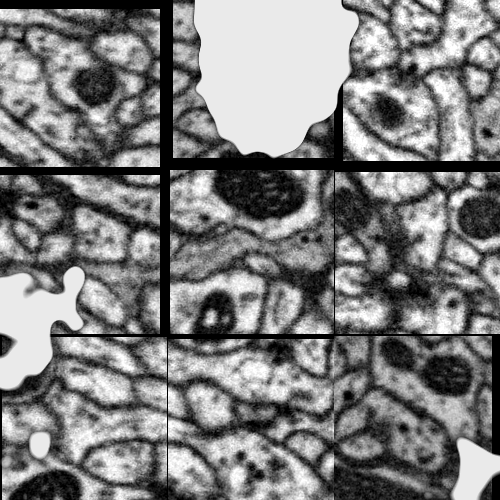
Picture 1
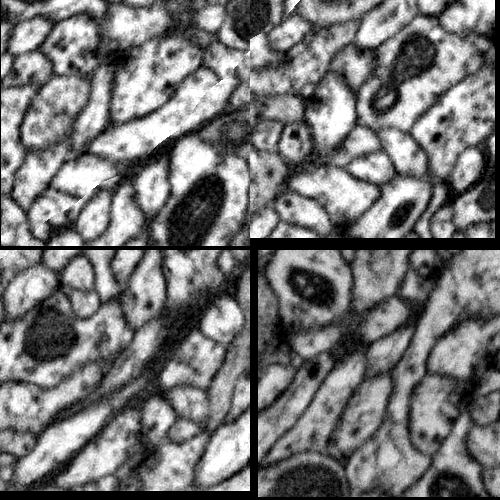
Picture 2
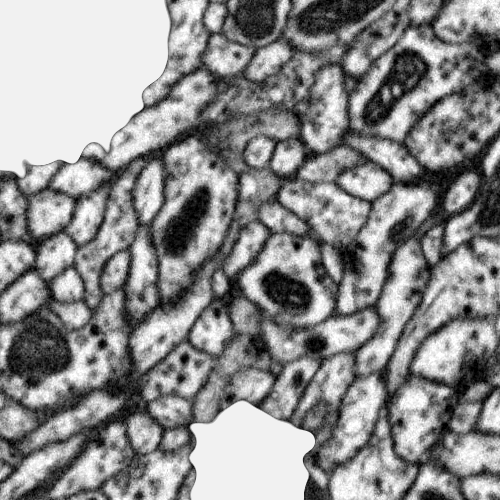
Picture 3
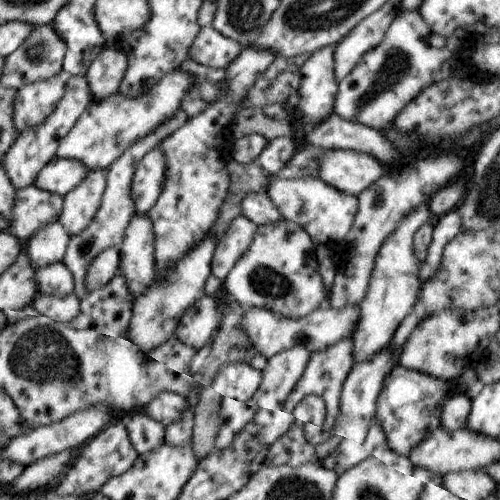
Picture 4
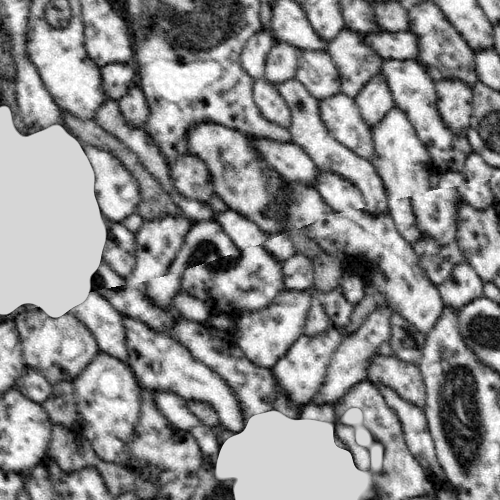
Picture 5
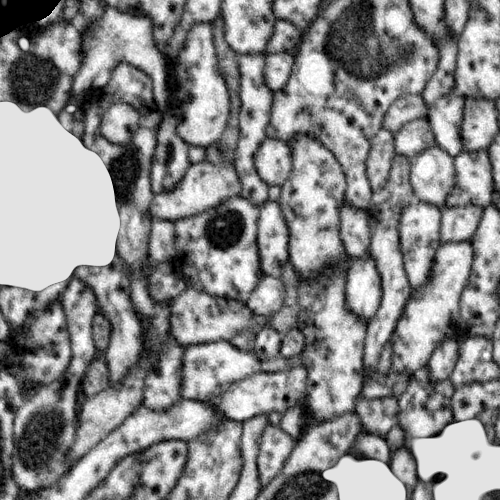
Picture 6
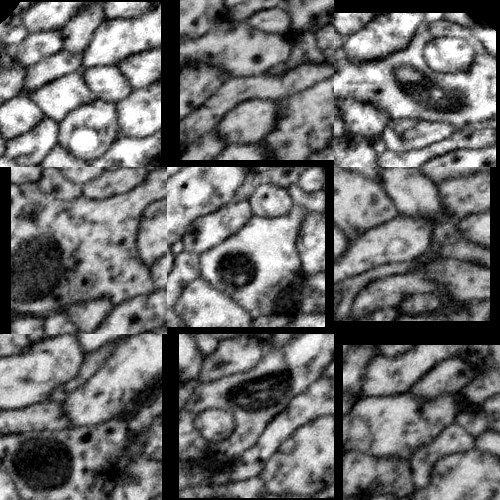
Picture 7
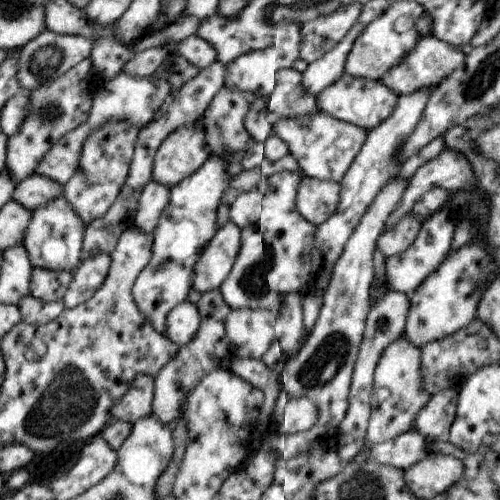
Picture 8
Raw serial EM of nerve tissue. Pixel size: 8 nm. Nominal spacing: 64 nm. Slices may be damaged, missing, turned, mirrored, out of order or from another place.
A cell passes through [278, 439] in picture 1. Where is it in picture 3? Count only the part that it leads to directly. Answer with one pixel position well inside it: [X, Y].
[394, 158]

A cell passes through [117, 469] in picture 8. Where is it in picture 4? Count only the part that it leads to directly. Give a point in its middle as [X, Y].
[143, 497]

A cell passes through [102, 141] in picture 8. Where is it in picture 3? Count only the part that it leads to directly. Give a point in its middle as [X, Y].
[91, 210]

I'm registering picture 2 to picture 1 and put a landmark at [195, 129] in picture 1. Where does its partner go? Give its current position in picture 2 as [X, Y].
[135, 266]

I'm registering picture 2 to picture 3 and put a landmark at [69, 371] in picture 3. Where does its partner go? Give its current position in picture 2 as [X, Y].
[77, 356]

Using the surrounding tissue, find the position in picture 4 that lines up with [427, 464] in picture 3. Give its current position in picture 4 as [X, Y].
[420, 461]

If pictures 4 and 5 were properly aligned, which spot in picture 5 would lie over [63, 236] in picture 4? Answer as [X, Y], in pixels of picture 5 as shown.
[314, 89]

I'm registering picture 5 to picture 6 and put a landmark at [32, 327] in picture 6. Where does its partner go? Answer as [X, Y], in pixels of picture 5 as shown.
[151, 450]

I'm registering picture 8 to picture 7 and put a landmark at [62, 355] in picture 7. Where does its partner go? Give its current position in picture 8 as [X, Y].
[152, 446]

